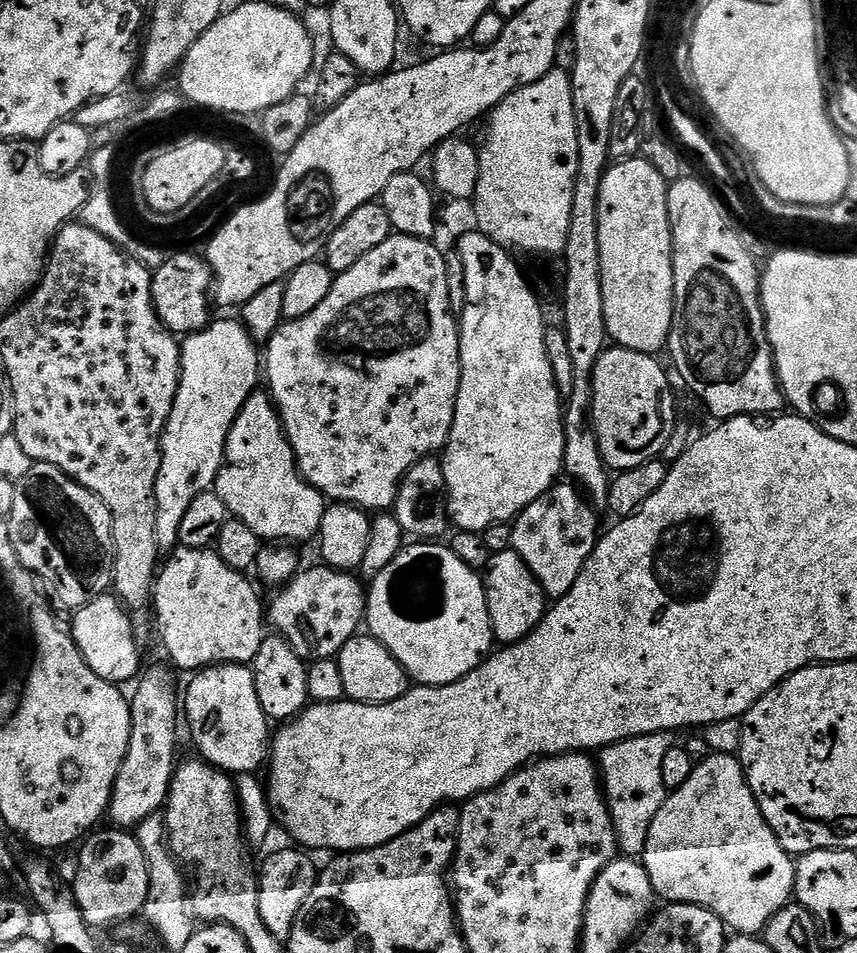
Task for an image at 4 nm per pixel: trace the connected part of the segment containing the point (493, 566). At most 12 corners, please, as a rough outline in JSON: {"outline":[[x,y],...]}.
{"outline":[[514,550],[482,579],[493,637],[525,640],[546,611],[542,586]]}

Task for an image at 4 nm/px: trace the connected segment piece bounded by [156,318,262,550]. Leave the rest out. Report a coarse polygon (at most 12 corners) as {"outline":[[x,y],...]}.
{"outline":[[239,319],[180,350],[160,439],[156,542],[215,485],[262,352]]}

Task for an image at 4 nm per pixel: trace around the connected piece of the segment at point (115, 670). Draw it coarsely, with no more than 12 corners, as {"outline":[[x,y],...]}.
{"outline":[[115,595],[75,609],[71,634],[98,678],[141,675],[133,617]]}

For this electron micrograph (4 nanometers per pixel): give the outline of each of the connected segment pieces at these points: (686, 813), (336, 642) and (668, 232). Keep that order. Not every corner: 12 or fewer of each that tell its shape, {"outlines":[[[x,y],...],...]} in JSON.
{"outlines":[[[739,759],[697,763],[652,819],[661,901],[763,933],[793,857]],[[297,571],[267,623],[305,662],[333,659],[366,620],[352,572]],[[613,163],[598,194],[611,341],[657,355],[673,324],[669,181]]]}

